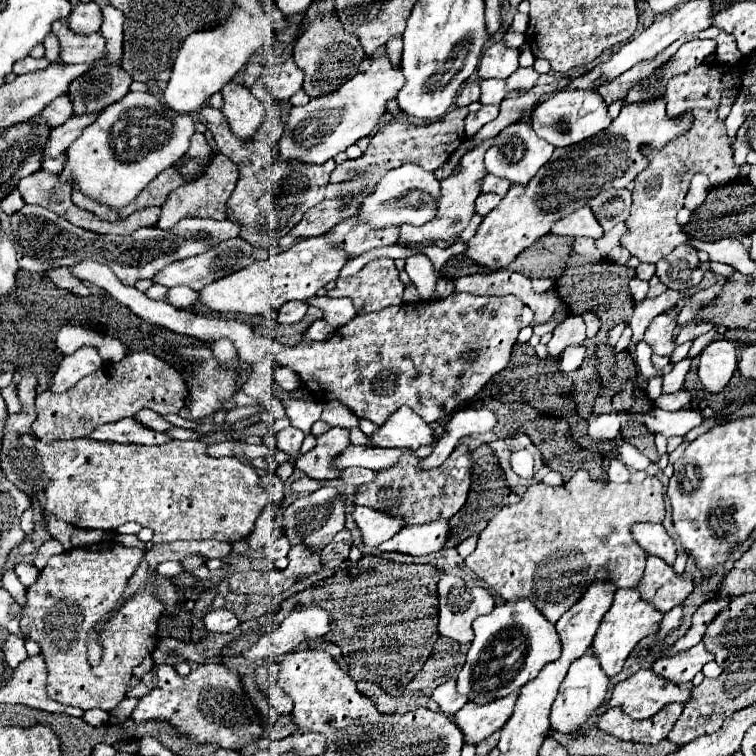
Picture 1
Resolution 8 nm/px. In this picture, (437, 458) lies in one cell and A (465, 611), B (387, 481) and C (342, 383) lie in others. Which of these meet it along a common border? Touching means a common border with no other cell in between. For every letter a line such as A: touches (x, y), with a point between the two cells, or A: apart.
A: apart
B: touches (436, 466)
C: touches (454, 410)

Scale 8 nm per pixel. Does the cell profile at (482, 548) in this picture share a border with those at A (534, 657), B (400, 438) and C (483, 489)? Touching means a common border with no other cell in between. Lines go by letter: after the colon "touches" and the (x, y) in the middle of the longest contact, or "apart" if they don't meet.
A: touches (534, 605)
B: apart
C: touches (497, 513)

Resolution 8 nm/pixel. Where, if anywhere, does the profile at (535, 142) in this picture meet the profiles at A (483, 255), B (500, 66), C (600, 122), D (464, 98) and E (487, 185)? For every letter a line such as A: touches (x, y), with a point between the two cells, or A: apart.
A: touches (536, 172)
B: apart
C: touches (540, 136)
D: apart
E: touches (500, 177)

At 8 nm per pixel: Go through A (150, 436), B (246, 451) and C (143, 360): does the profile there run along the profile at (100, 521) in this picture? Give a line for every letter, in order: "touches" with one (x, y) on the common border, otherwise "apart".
A: touches (129, 444)
B: touches (225, 456)
C: touches (62, 439)

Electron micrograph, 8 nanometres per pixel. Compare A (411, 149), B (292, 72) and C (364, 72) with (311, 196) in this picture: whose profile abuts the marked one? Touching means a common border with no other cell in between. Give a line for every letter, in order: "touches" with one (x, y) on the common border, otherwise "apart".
A: touches (317, 203)
B: touches (277, 101)
C: touches (294, 160)

